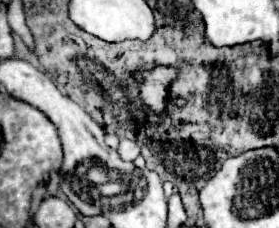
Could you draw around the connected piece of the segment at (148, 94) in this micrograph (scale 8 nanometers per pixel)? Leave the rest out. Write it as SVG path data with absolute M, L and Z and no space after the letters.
M156 67L152 71L140 71L136 73L136 79L142 83L140 97L150 105L154 111L162 113L166 103L166 87L176 77L176 69L172 67Z

